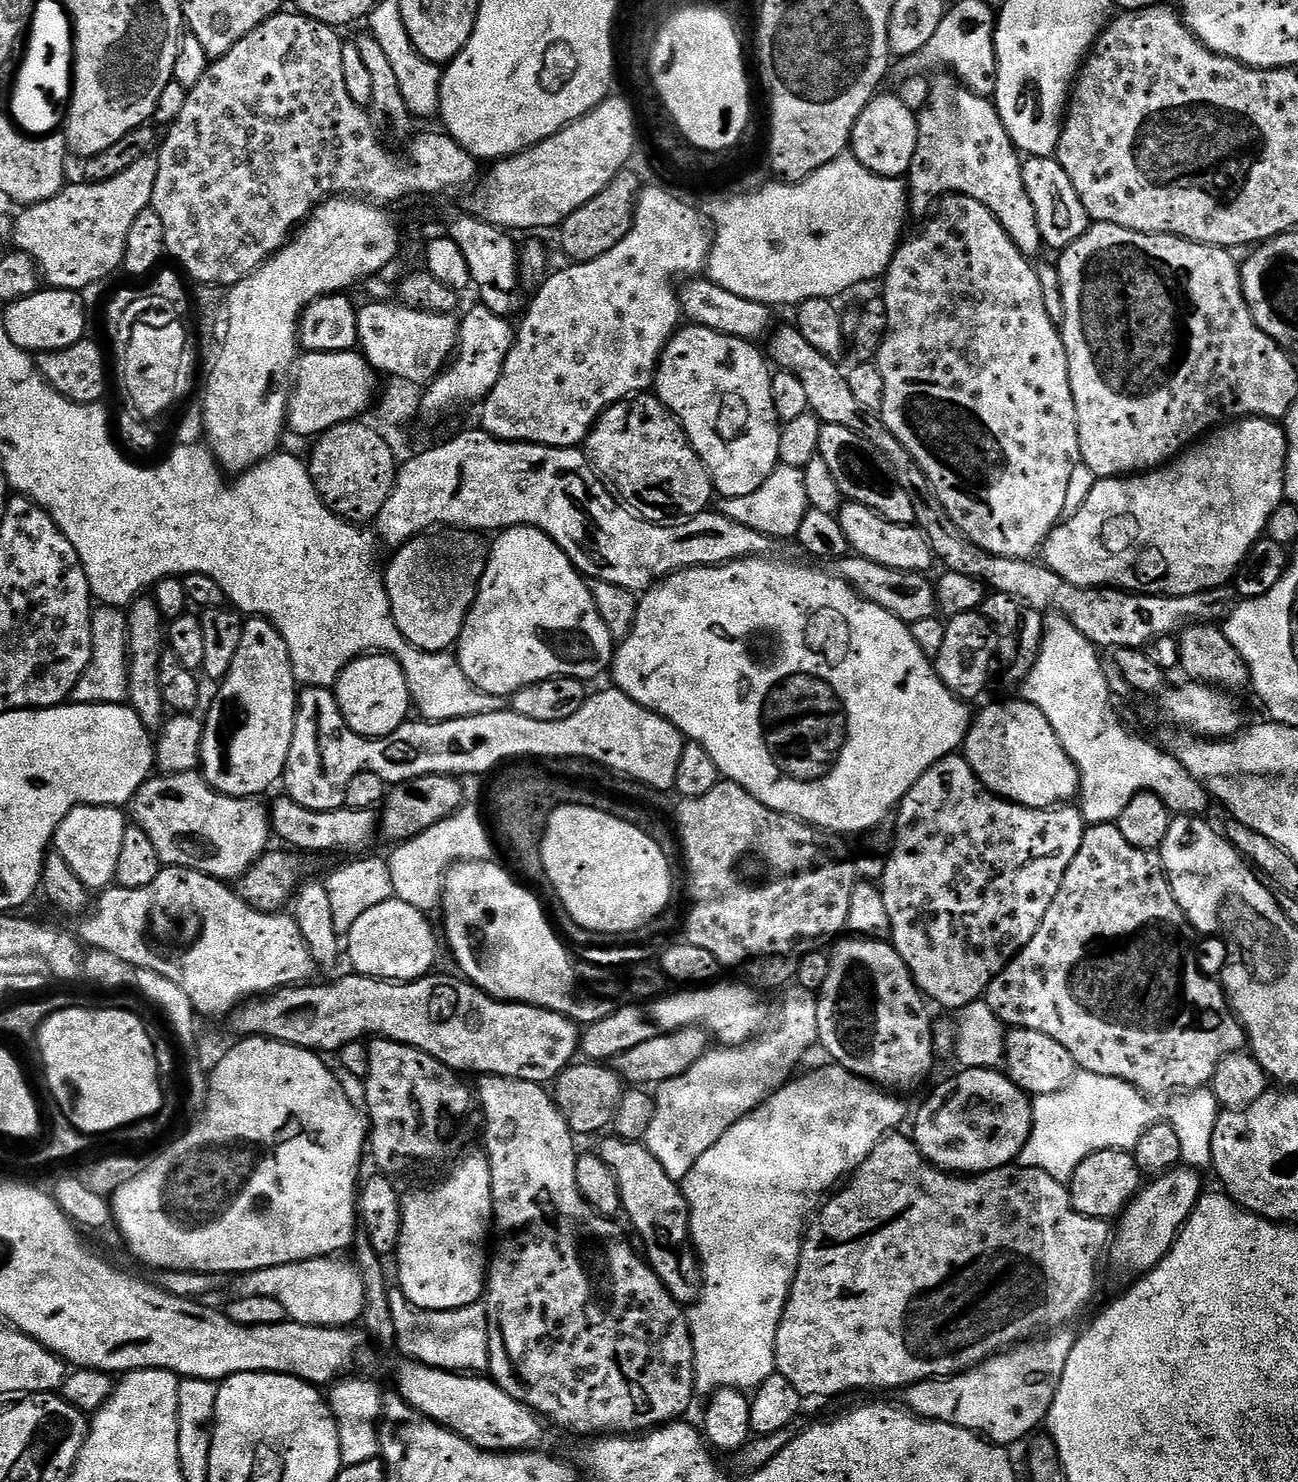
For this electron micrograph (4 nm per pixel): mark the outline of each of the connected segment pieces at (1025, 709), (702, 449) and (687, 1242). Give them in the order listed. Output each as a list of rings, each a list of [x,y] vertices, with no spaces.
[[[1023,698],[1015,699],[1008,700],[1005,704],[988,704],[981,712],[975,713],[962,745],[964,759],[988,791],[1013,804],[1022,804],[1033,810],[1051,810],[1075,801],[1080,790],[1080,775],[1074,762],[1070,762],[1066,750],[1062,750],[1062,742],[1058,742],[1054,726],[1046,722],[1046,714],[1042,714],[1038,706],[1027,704]]]
[[[684,326],[664,347],[660,364],[656,367],[655,395],[676,415],[692,449],[711,474],[713,489],[724,498],[754,494],[780,463],[778,438],[782,421],[774,410],[772,372],[764,369],[765,357],[761,349],[759,352],[756,348],[759,347],[755,343],[730,338],[709,328]]]
[[[611,1138],[604,1140],[598,1154],[614,1174],[620,1191],[620,1207],[632,1223],[631,1231],[645,1242],[646,1263],[658,1274],[676,1303],[688,1306],[700,1295],[700,1258],[692,1246],[688,1230],[688,1203],[681,1185],[666,1174],[662,1162],[643,1143]]]

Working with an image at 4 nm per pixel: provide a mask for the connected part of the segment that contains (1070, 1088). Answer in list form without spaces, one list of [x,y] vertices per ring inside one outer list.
[[[1093,1072],[1077,1075],[1072,1083],[1067,1084],[1062,1090],[1032,1100],[1032,1132],[1018,1157],[1019,1167],[1037,1168],[1050,1174],[1050,1178],[1054,1178],[1059,1184],[1067,1185],[1074,1170],[1078,1170],[1080,1163],[1090,1158],[1090,1154],[1115,1148],[1135,1149],[1138,1138],[1154,1122],[1152,1108],[1148,1103],[1149,1097],[1133,1084],[1127,1084],[1125,1080],[1096,1076]]]

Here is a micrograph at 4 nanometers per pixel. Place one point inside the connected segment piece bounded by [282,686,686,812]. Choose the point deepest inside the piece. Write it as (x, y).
(611, 729)

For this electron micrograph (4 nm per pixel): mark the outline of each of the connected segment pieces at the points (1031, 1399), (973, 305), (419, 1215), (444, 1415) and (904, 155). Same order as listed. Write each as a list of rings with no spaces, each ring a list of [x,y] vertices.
[[[1065,1326],[1049,1331],[1045,1340],[1029,1338],[954,1376],[911,1384],[903,1389],[903,1407],[921,1420],[964,1428],[993,1444],[1012,1446],[1015,1440],[1023,1441],[1048,1419],[1062,1370],[1066,1370],[1066,1358],[1076,1345],[1077,1333],[1070,1329]]]
[[[949,195],[940,206],[940,213],[936,217],[933,215],[927,221],[929,224],[913,240],[905,239],[901,243],[882,277],[882,298],[886,302],[888,333],[882,342],[882,350],[874,361],[880,368],[884,383],[882,410],[878,415],[890,434],[894,434],[894,438],[898,438],[898,442],[902,442],[906,450],[910,450],[914,462],[922,466],[922,474],[926,474],[930,486],[934,486],[946,514],[969,540],[995,556],[1027,560],[1043,549],[1045,538],[1056,529],[1064,516],[1070,477],[1074,474],[1076,465],[1081,463],[1066,346],[1061,329],[1050,322],[1050,314],[1046,314],[1046,306],[1042,302],[1042,286],[1038,282],[1033,261],[1023,256],[1018,246],[1014,246],[1006,230],[1002,230],[998,218],[994,218],[994,214],[990,214],[990,210],[982,206],[982,202],[969,196]]]
[[[477,1152],[462,1157],[441,1184],[403,1197],[402,1234],[395,1257],[397,1285],[408,1303],[420,1311],[462,1309],[477,1303],[486,1290],[488,1252],[483,1246],[494,1224],[492,1187],[488,1157]]]
[[[411,1358],[401,1361],[396,1368],[394,1390],[412,1409],[435,1424],[441,1424],[486,1452],[522,1452],[539,1445],[536,1443],[543,1438],[545,1428],[541,1417],[522,1402],[510,1398],[510,1394],[506,1394],[506,1390],[502,1390],[491,1378],[480,1374],[447,1372],[444,1368],[431,1368],[429,1364],[421,1364]]]
[[[877,94],[868,103],[866,110],[862,110],[852,131],[850,151],[858,158],[858,162],[862,162],[862,166],[866,166],[866,170],[870,170],[875,176],[884,176],[888,180],[899,180],[907,177],[910,166],[914,162],[914,150],[918,150],[918,116],[906,106],[902,106],[899,95],[884,95]]]

